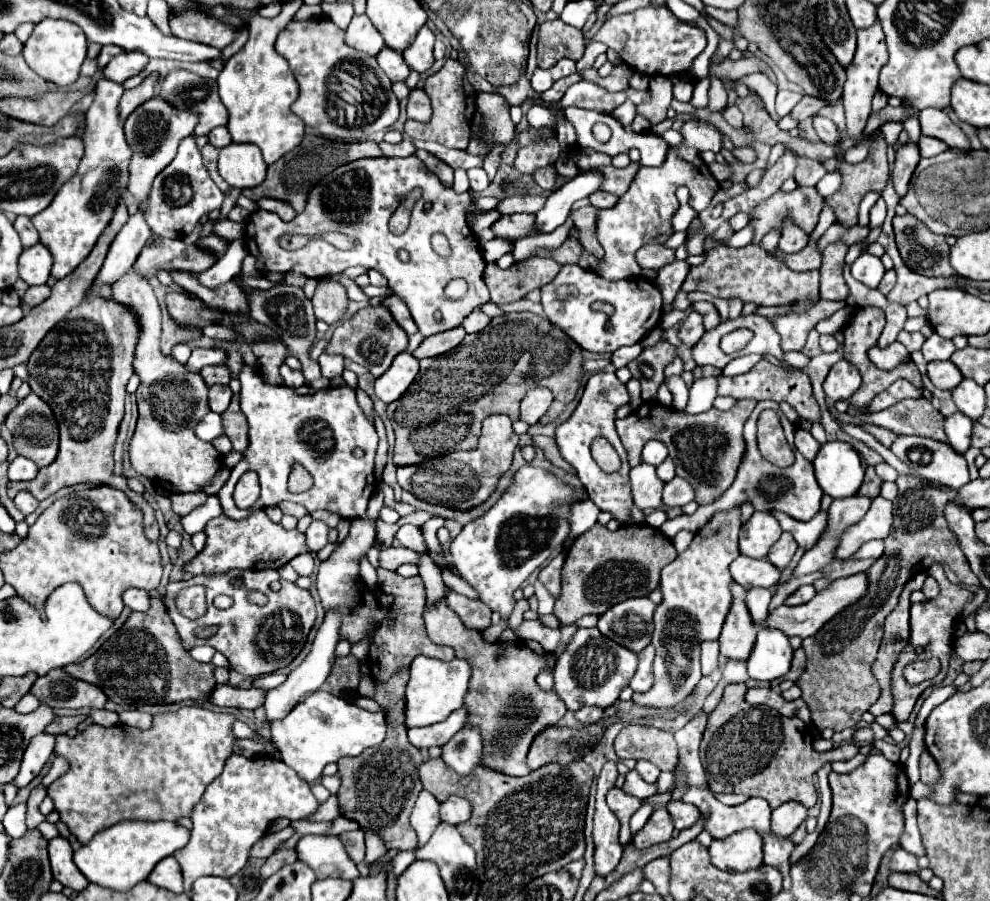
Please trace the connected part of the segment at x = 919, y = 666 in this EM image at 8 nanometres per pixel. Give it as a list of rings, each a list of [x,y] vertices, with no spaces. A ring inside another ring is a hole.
[[[931,658],[931,660],[915,660],[915,662],[911,662],[911,664],[905,666],[903,676],[905,676],[905,680],[909,684],[921,684],[921,682],[931,680],[933,676],[937,676],[939,668],[941,668],[941,664],[939,664],[937,658]]]

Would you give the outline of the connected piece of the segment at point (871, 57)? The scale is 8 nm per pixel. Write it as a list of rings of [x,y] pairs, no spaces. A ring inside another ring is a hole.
[[[879,20],[865,28],[865,30],[857,30],[857,52],[853,62],[847,68],[847,82],[843,88],[843,96],[841,96],[841,104],[845,108],[845,116],[847,116],[847,134],[855,140],[855,146],[861,144],[865,140],[865,124],[867,118],[871,114],[871,100],[877,92],[877,78],[879,78],[879,70],[883,68],[883,64],[887,62],[887,46],[885,46],[885,34],[881,30]]]

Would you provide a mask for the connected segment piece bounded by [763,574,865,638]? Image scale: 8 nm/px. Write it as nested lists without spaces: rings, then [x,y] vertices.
[[[855,574],[855,576],[833,580],[825,590],[817,592],[807,604],[793,606],[793,608],[779,606],[779,608],[771,610],[763,628],[781,630],[785,636],[799,636],[799,638],[813,636],[829,618],[833,618],[833,614],[837,614],[837,610],[843,610],[845,606],[849,606],[849,602],[857,602],[857,598],[861,598],[861,594],[865,594],[865,574]]]

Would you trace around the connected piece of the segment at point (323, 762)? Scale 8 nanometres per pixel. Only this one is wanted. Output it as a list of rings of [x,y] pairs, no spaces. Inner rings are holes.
[[[315,690],[281,722],[271,722],[273,744],[281,752],[283,762],[291,766],[305,782],[315,782],[323,768],[345,756],[359,756],[365,748],[379,746],[385,738],[385,714],[369,712],[325,690]]]

